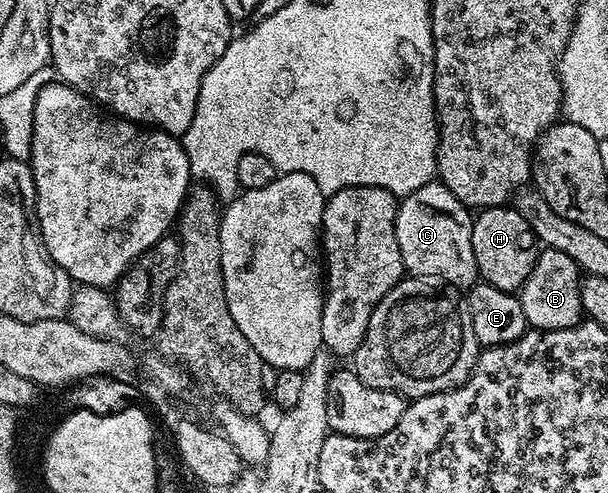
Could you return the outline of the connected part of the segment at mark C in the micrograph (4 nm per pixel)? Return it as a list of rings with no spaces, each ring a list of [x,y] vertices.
[[[434,179],[429,185],[409,193],[396,206],[396,238],[405,274],[431,279],[461,291],[471,289],[478,281],[472,246],[473,220],[468,206],[439,180]]]

